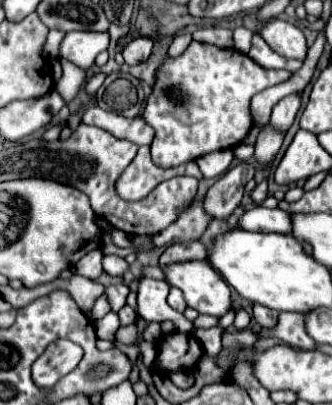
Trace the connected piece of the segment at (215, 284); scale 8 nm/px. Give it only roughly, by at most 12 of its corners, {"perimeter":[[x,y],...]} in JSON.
{"perimeter":[[205,260],[163,268],[199,314],[231,310],[229,286]]}

